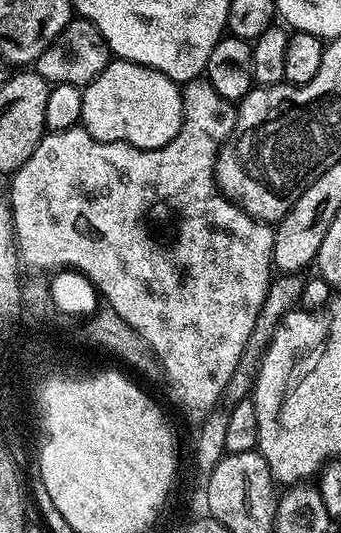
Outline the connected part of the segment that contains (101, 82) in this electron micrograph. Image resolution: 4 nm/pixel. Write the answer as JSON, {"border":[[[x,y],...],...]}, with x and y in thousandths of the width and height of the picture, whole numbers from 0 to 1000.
{"border":[[[328,113],[240,169],[238,235],[284,266],[370,266],[413,281],[455,281],[493,270],[534,238],[534,173],[525,156],[507,154],[466,131],[396,116]]]}

